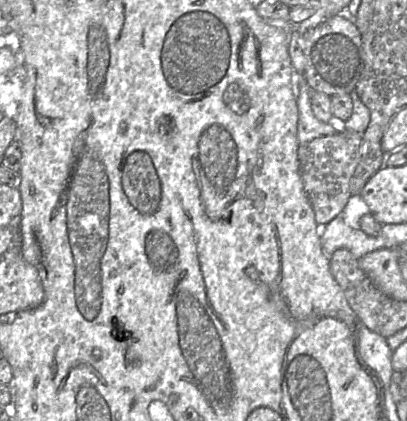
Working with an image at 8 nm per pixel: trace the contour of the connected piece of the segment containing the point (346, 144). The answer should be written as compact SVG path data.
M345 123L339 124L342 131L339 131L334 135L315 138L298 148L299 171L304 190L313 208L315 221L320 227L324 227L343 212L351 197L350 180L359 163L363 134L345 130L344 124Z

